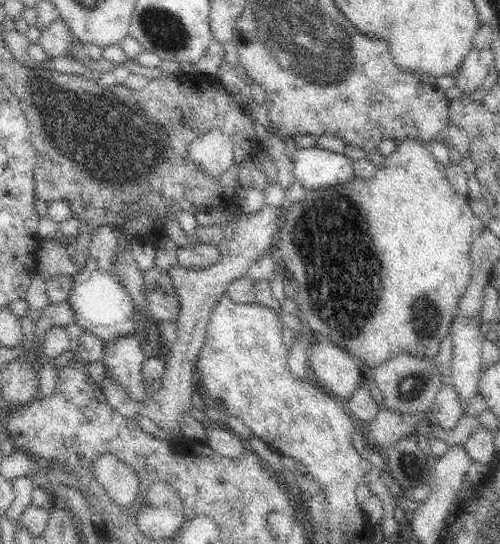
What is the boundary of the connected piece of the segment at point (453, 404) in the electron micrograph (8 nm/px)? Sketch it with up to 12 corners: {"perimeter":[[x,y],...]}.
{"perimeter":[[442,384],[431,420],[444,432],[456,430],[463,406],[454,387]]}

